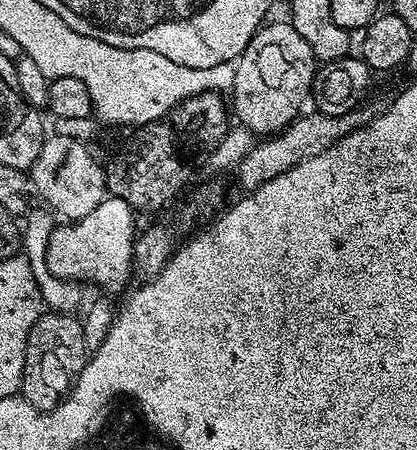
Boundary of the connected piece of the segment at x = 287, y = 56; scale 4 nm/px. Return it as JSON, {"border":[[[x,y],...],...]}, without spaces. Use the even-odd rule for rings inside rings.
{"border":[[[289,21],[270,23],[258,28],[234,63],[232,115],[251,131],[254,137],[269,137],[297,119],[312,95],[316,60],[308,41],[296,33]]]}

